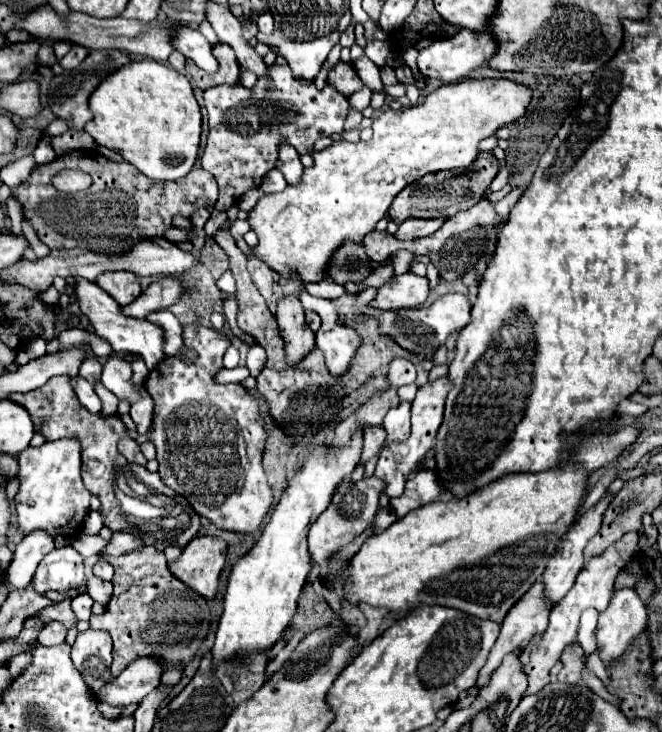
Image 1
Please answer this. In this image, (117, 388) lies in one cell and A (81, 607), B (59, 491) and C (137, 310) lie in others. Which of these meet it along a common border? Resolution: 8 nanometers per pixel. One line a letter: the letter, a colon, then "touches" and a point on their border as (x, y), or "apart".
A: apart
B: apart
C: apart

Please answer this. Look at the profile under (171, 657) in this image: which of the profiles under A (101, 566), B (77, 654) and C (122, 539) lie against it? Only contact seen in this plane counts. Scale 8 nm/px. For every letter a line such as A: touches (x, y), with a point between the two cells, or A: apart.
A: touches (110, 565)
B: touches (101, 629)
C: touches (123, 553)

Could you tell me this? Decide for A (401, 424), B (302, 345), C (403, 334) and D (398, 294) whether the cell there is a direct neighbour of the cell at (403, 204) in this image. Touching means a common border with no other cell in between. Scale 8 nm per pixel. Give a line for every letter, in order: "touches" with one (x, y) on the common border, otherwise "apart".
A: apart
B: apart
C: apart
D: apart

